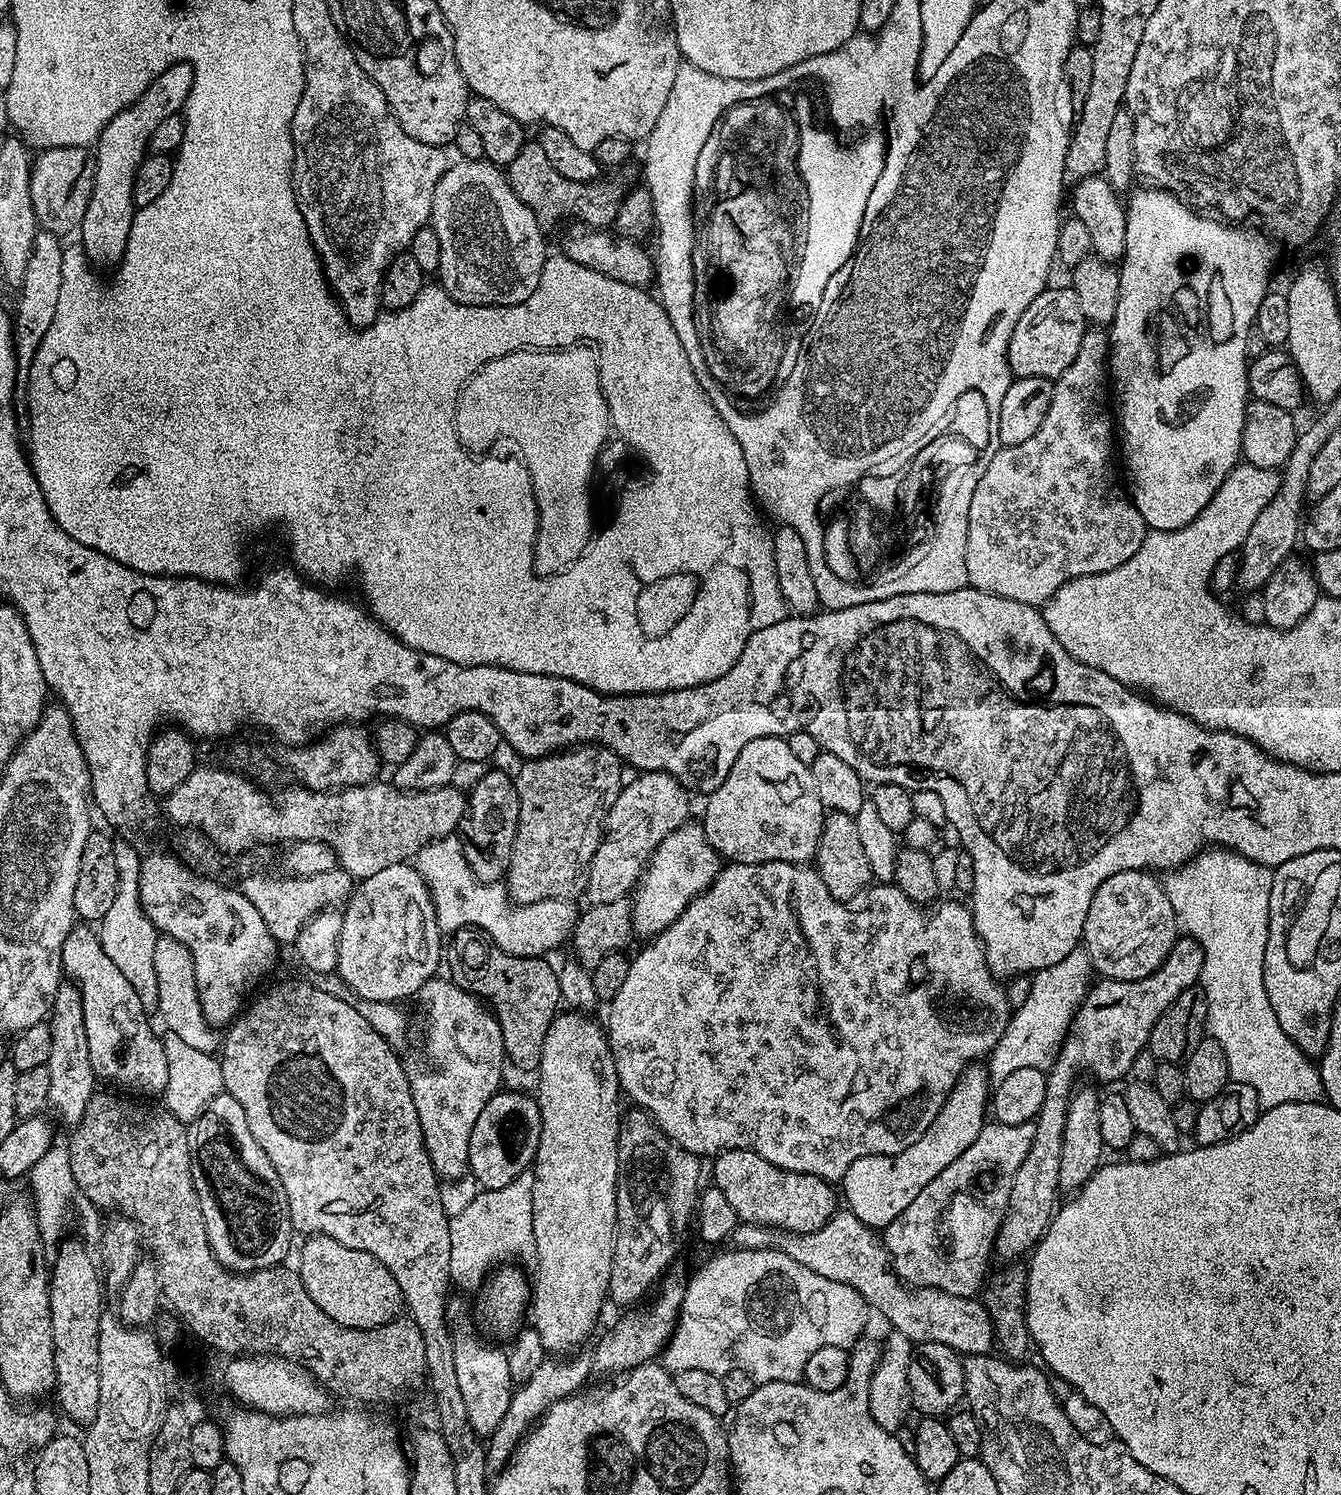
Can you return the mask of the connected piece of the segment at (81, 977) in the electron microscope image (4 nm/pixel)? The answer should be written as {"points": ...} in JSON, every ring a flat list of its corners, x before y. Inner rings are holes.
{"points":[[76,926,73,927,71,934,66,938,64,943,64,966,63,971,66,973,69,981,75,982,80,987,80,993,82,994,82,1014,86,1018,86,1038,90,1042,90,1066,94,1070,94,1074,101,1081,109,1080,112,1084,125,1084,128,1088,133,1088,136,1092,145,1092,148,1096,159,1097,163,1093,164,1088,167,1086,167,1062,166,1062,166,1050,164,1049,164,1041,159,1035,157,1037,152,1033,152,1024,150,1021,149,1013,144,1012,142,1008,141,999,138,998,138,993,130,982,126,982,126,977,118,970,117,966,114,966,113,962,110,962,106,954,103,953,103,948,100,945,99,935,95,931,92,932,88,926]]}

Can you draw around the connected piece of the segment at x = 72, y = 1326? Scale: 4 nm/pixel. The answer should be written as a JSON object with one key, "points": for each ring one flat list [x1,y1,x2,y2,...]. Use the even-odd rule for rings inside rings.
{"points":[[65,1239,56,1249,56,1260,50,1264,48,1281,48,1297,50,1298,50,1330,54,1330,54,1374,56,1387,54,1397,60,1403,59,1411,69,1416,76,1424,87,1426,94,1422,98,1414,98,1402,102,1394,102,1374,100,1373,100,1355,98,1354,98,1338,100,1337,100,1288,102,1276,98,1264,92,1261,88,1248,80,1240]]}

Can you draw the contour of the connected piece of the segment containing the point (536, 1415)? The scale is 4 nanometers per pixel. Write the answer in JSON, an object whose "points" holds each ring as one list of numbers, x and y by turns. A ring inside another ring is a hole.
{"points":[[576,1354,571,1358,545,1358,542,1366,538,1366,538,1371,530,1378,530,1382,519,1385,513,1391,510,1410,506,1410,506,1418,498,1422,498,1430,494,1430,494,1434,486,1440,486,1459,489,1469,503,1469,524,1437,540,1423,540,1419,546,1415,548,1408,554,1402,564,1400,567,1396,577,1395,587,1385,584,1383,587,1382,588,1375,593,1375,594,1372,592,1358,588,1354,580,1355]]}

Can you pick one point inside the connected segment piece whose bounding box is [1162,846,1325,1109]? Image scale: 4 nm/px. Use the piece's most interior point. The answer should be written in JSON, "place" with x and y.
{"place":[1221,898]}

